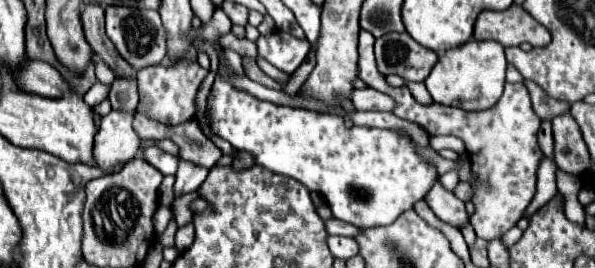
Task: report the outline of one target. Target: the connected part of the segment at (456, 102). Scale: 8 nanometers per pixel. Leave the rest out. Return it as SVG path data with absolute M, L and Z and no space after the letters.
M469 40L463 46L457 46L455 50L447 50L431 70L431 74L425 80L425 86L431 94L431 98L439 104L447 106L459 106L467 112L473 110L489 110L499 102L505 86L505 52L499 42L477 42Z

